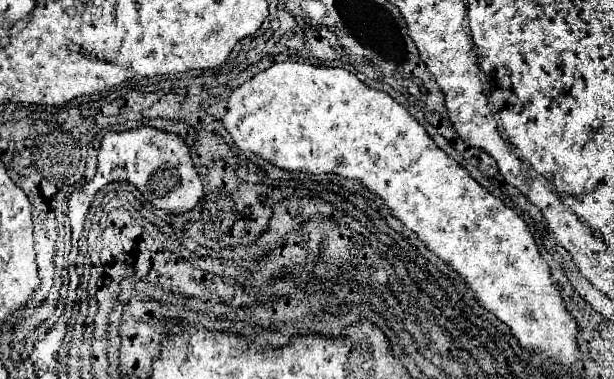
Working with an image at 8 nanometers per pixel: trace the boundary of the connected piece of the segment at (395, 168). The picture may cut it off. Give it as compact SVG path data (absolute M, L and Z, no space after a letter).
M285 61L285 63L273 63L267 71L255 75L251 81L247 81L245 85L237 87L229 101L227 101L227 115L221 119L225 129L231 133L233 141L237 143L237 149L241 151L251 151L255 155L261 155L263 159L271 161L273 165L281 167L281 169L287 169L287 171L307 171L307 173L337 173L341 177L351 177L359 183L363 183L367 189L371 189L373 193L377 193L393 211L393 215L397 215L403 225L407 229L411 229L413 233L419 235L419 239L423 243L427 243L427 247L437 253L443 261L447 261L455 271L459 271L459 275L467 281L467 285L471 287L471 291L475 293L477 301L489 309L491 313L495 313L497 319L501 319L509 329L511 333L519 339L519 343L525 347L525 349L535 349L535 351L541 351L549 357L555 357L557 361L561 363L575 363L575 359L581 359L579 351L577 351L577 341L575 341L575 335L577 335L577 323L567 315L565 307L563 307L563 301L559 297L559 291L555 289L555 283L551 281L551 273L549 273L549 267L547 263L541 259L539 251L537 251L537 245L535 245L535 239L533 235L527 231L527 225L525 221L509 207L503 205L503 201L495 195L491 195L489 191L485 191L469 173L465 167L461 167L459 163L455 163L445 151L441 151L435 141L427 135L427 131L419 125L419 121L403 107L399 105L393 97L389 97L385 91L379 91L379 89L373 89L373 87L367 87L365 83L361 83L351 71L347 69L331 69L331 67L319 67L319 65L311 65L311 63L293 63L293 61Z

